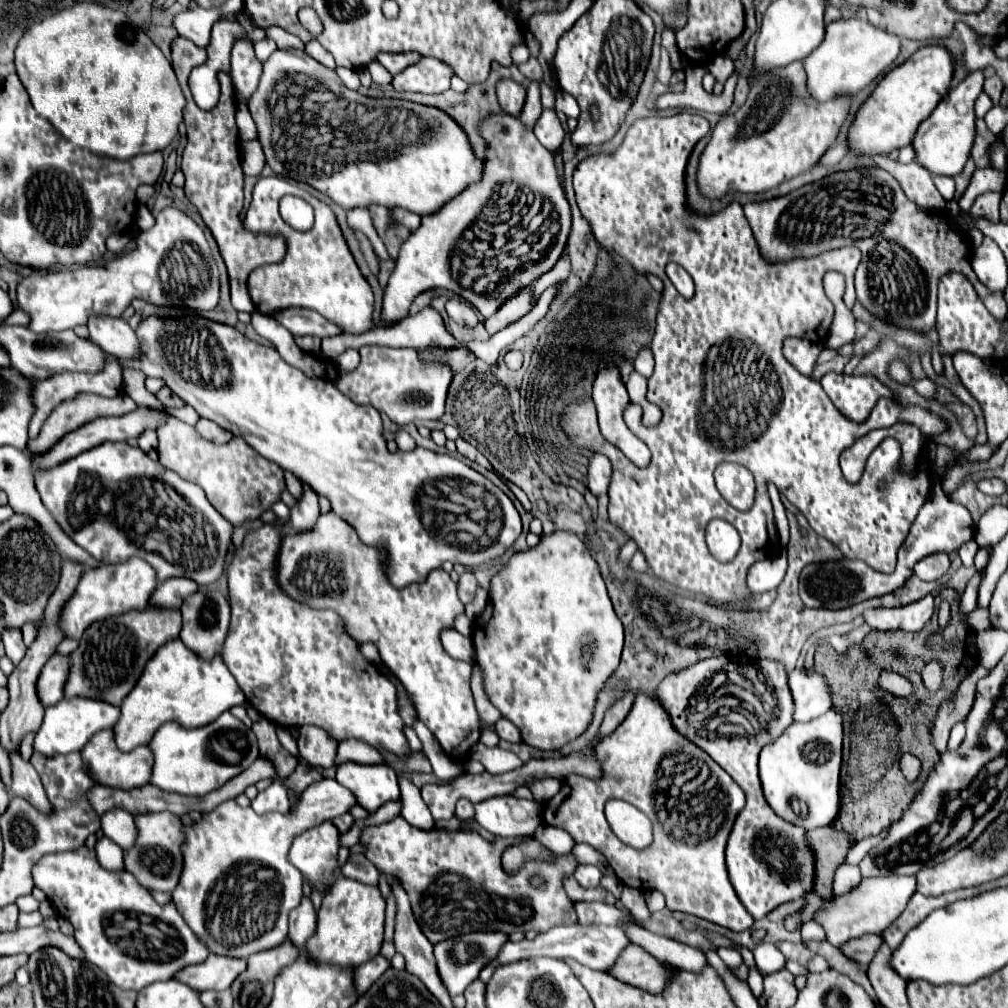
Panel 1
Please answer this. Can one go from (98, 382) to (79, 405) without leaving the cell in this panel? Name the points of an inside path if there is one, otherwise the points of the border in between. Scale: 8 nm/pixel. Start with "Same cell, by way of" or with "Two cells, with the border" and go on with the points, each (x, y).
Two cells, with the border (36, 439), (45, 421), (57, 408), (57, 405), (66, 402), (67, 399), (72, 399), (77, 393), (94, 393), (106, 398), (113, 398), (124, 394)

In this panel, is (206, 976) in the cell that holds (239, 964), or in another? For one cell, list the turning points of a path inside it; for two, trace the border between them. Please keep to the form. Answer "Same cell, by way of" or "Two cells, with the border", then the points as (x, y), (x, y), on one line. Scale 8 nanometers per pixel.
Same cell, by way of (222, 964)

